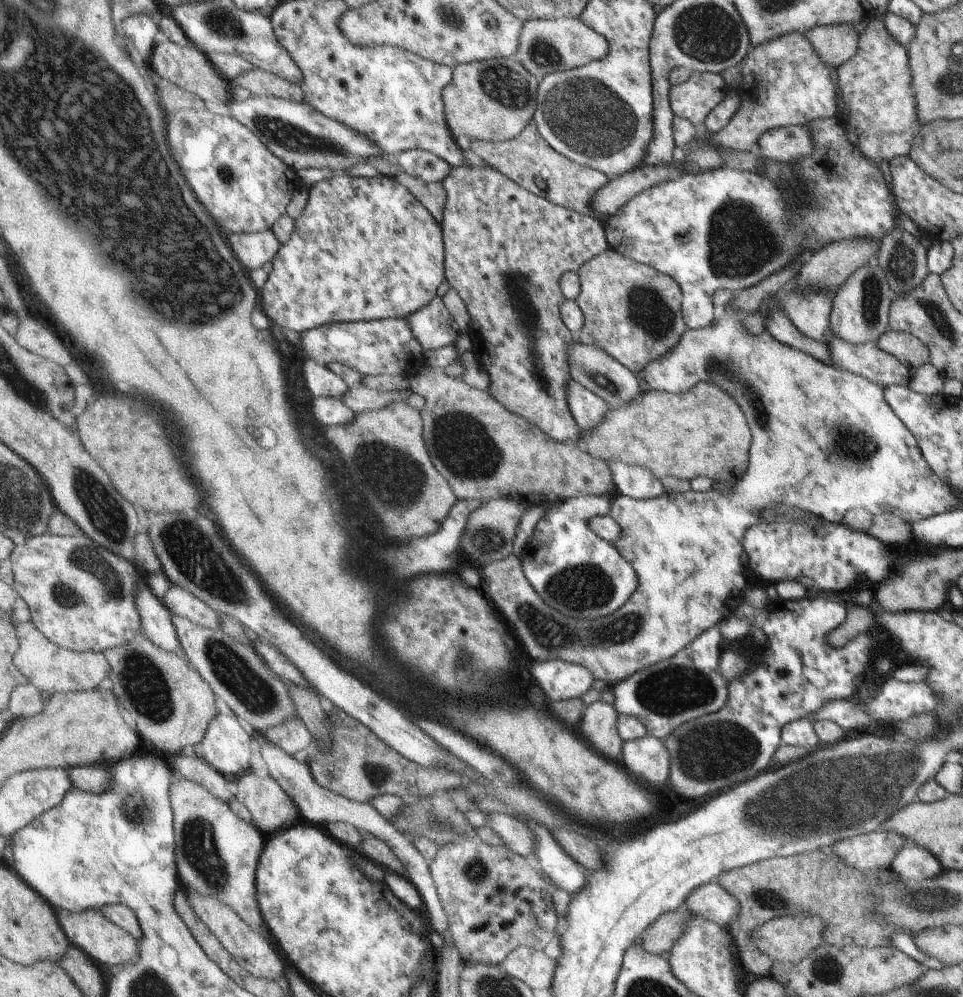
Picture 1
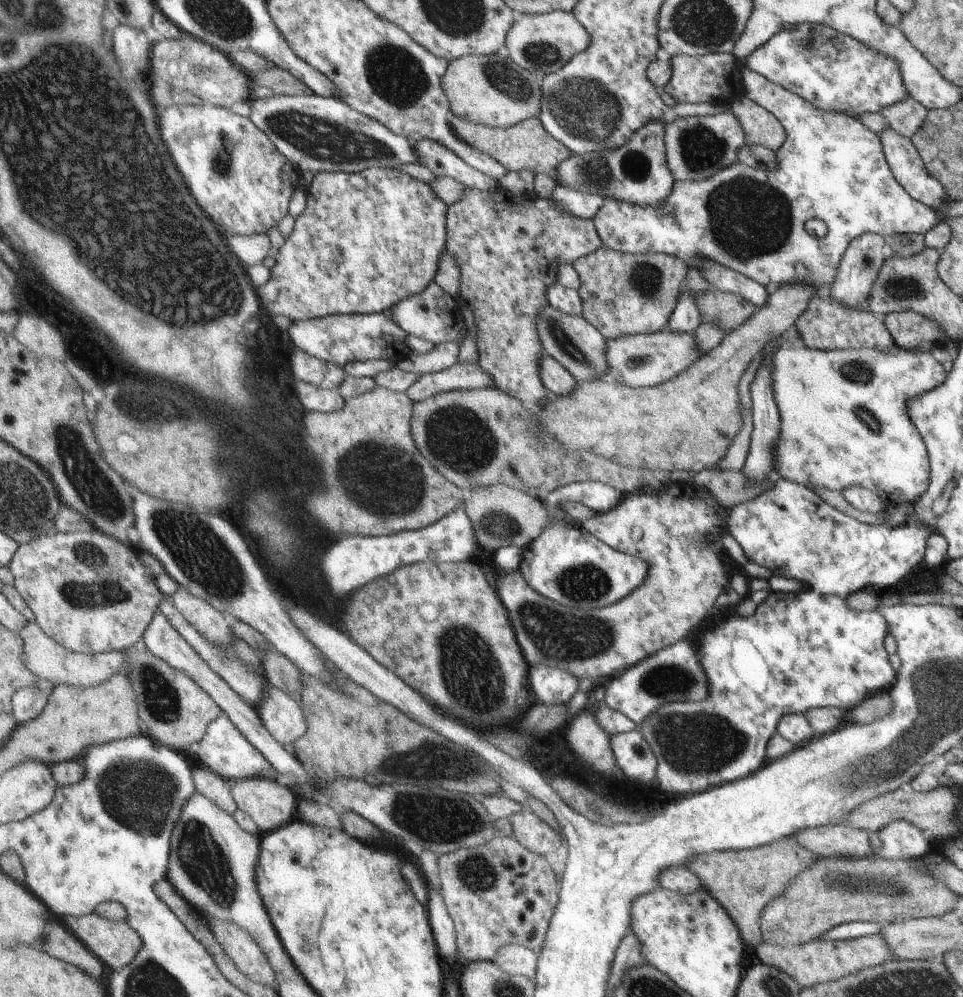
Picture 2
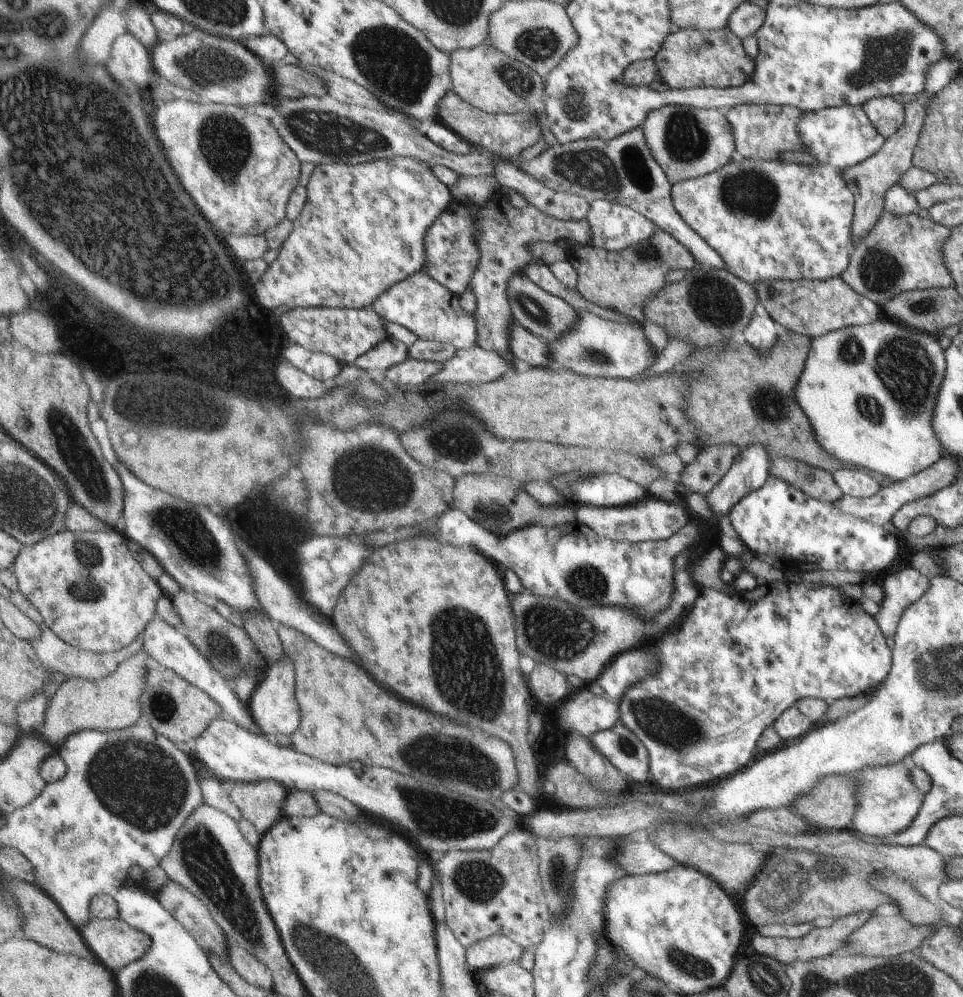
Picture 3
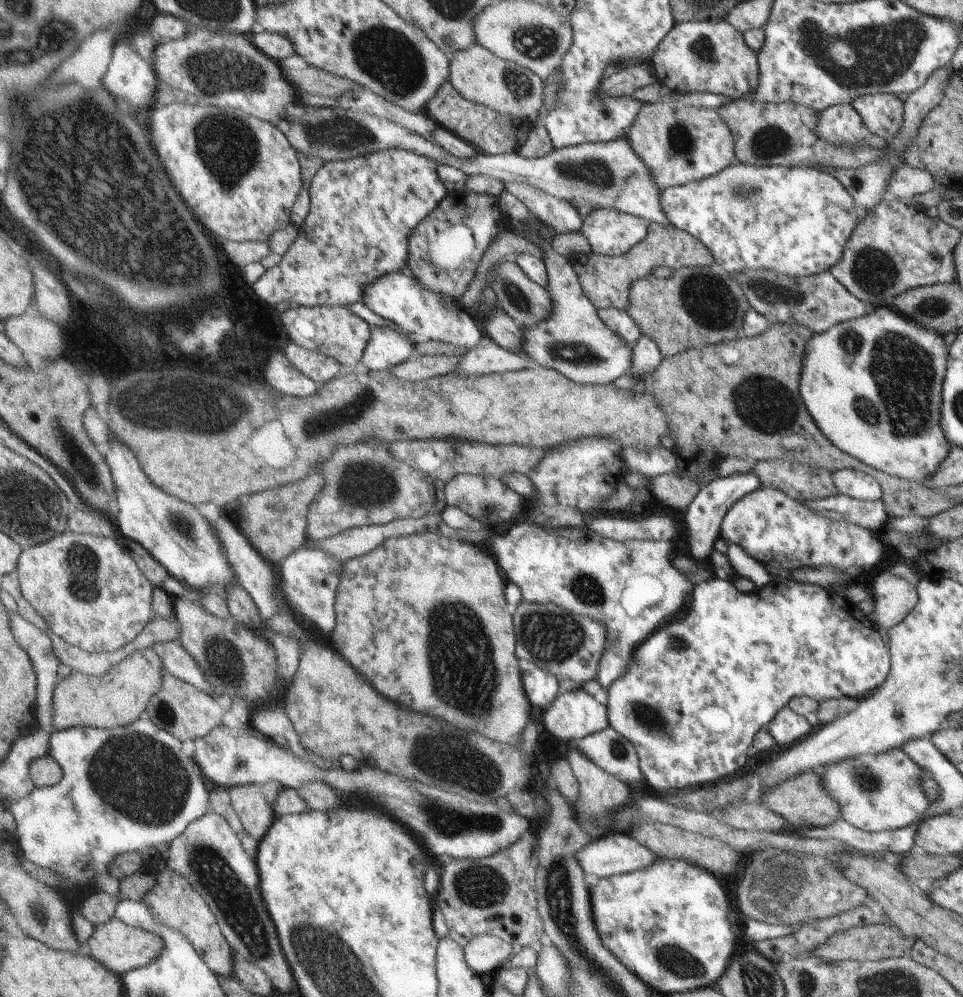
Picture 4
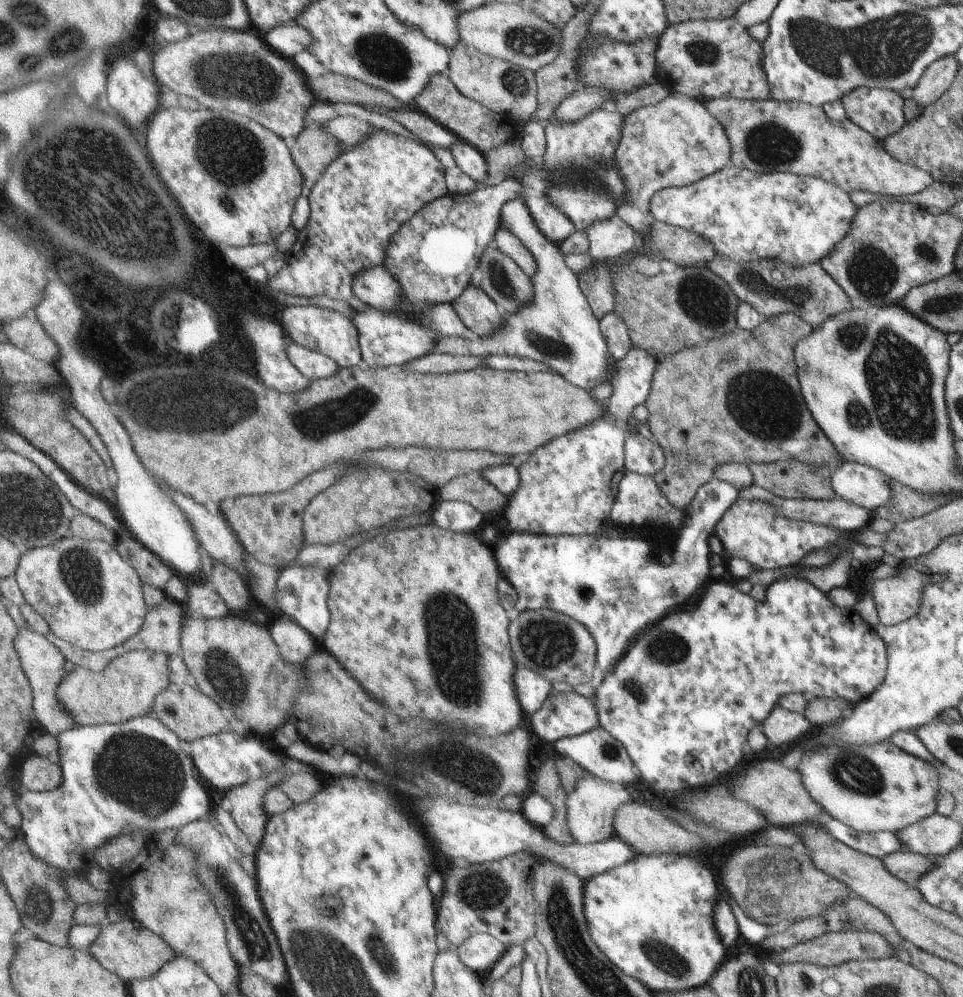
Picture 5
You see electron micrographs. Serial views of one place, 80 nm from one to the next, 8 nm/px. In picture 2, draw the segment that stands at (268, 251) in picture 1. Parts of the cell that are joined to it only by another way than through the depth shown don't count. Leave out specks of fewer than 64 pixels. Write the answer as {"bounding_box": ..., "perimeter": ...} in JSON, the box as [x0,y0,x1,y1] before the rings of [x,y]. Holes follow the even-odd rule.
{"bounding_box":[229,234,274,266],"perimeter":[[[268,234],[233,235],[229,238],[229,246],[247,266],[261,264],[267,256],[274,252],[274,246]]]}

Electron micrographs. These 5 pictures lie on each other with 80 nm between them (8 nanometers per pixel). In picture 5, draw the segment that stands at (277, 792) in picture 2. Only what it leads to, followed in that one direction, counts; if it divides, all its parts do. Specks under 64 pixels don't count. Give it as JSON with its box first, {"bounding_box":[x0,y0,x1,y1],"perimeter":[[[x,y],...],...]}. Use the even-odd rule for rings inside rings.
{"bounding_box":[227,752,317,850],"perimeter":[[[281,752],[278,755],[281,758],[281,768],[275,768],[270,773],[262,776],[260,779],[252,780],[247,784],[232,788],[227,792],[228,799],[232,804],[231,816],[235,819],[236,825],[245,833],[245,836],[249,839],[249,842],[258,850],[263,842],[265,836],[265,828],[267,826],[267,821],[269,820],[269,815],[264,809],[264,798],[266,792],[271,787],[280,786],[280,782],[285,776],[289,776],[294,773],[306,773],[314,774],[317,773],[312,766],[298,761],[295,758],[290,758],[285,753]]]}

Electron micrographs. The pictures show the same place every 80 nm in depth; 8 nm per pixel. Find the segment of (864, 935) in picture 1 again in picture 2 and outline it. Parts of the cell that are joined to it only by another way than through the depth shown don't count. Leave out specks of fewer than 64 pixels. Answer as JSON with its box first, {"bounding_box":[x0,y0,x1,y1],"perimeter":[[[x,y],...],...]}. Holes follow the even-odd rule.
{"bounding_box":[691,840,815,952],"perimeter":[[[773,840],[753,848],[726,849],[724,854],[701,855],[691,872],[716,898],[732,920],[737,920],[737,929],[746,949],[755,952],[761,944],[759,915],[765,904],[782,896],[785,882],[793,879],[803,868],[807,868],[815,854],[807,852],[791,840]]]}

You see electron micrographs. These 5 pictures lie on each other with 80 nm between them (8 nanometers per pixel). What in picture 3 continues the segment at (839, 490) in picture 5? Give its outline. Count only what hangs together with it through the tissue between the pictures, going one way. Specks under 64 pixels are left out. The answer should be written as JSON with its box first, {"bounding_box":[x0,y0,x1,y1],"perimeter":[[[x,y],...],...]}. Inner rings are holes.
{"bounding_box":[831,468,880,499],"perimeter":[[[854,468],[836,470],[831,475],[843,495],[856,499],[868,499],[880,490],[880,485],[871,476]]]}

